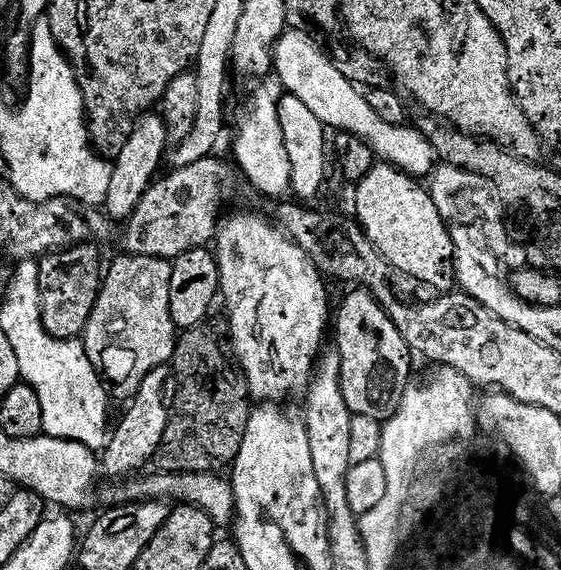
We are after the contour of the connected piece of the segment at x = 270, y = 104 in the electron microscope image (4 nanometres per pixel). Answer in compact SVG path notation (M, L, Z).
M259 91L251 107L240 113L239 136L235 139L235 159L242 178L246 182L248 179L261 194L283 195L291 191L289 149L285 149L285 133L281 133L281 117L276 96L271 96L267 91Z

